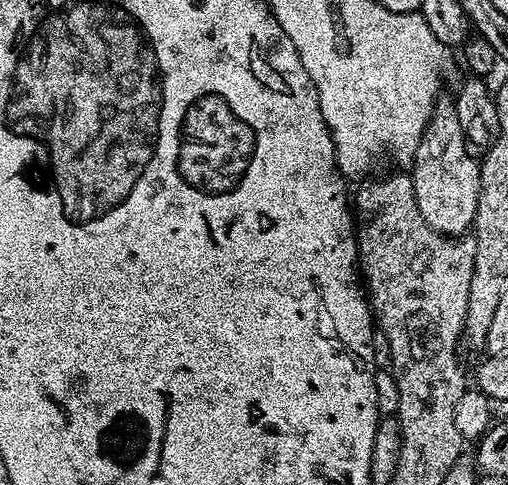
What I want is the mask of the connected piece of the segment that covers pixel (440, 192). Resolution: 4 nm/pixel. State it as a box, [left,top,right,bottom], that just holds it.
[409,99,479,238]

